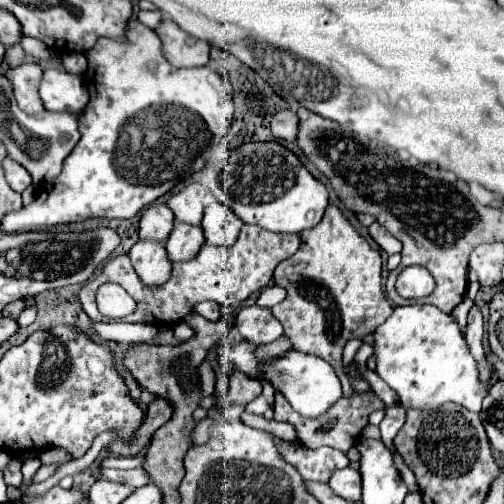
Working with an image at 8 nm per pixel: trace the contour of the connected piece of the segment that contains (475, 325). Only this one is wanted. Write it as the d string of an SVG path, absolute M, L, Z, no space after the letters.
M473 306L469 310L469 322L467 322L467 328L465 328L465 338L467 338L467 344L473 352L473 356L477 358L479 366L481 366L481 378L489 378L489 370L487 370L487 364L485 364L485 356L483 356L483 346L481 346L481 338L483 338L483 314L479 310L479 306Z

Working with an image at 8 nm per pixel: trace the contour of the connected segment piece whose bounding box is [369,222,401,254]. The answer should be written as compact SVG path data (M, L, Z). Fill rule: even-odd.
M373 222L373 224L369 226L369 236L371 236L387 254L397 254L397 252L401 252L401 242L399 242L397 238L393 238L381 224Z

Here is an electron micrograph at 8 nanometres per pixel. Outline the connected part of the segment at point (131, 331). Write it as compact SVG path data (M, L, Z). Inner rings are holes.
M93 322L92 328L105 340L115 340L115 342L147 342L157 336L159 328L153 324L125 324L125 322Z

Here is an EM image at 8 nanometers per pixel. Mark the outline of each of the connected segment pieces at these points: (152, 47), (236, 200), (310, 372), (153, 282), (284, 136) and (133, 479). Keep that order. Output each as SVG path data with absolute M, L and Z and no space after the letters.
M139 20L127 22L125 40L99 38L85 56L89 68L87 74L83 74L83 82L91 100L77 116L81 138L65 158L63 170L59 178L53 180L53 186L43 186L43 192L31 206L5 216L1 222L3 232L43 230L87 218L133 218L143 206L149 206L183 182L185 176L189 178L193 172L199 172L229 132L233 120L229 82L207 66L173 68L161 54L161 40L155 30L143 26Z
M261 142L257 146L261 148L245 144L231 150L227 162L215 166L213 170L211 166L205 166L197 174L197 180L209 180L209 190L213 196L231 208L245 224L287 234L299 234L317 226L329 204L329 194L323 182L315 180L301 160L277 142Z
M223 338L219 344L219 360L221 360L225 376L229 376L231 372L241 372L253 380L269 382L275 388L275 392L281 392L285 396L285 400L291 404L291 408L301 412L305 418L317 418L319 414L327 412L341 398L341 382L339 382L333 366L319 356L299 352L295 348L287 350L287 354L283 354L279 358L259 358L257 346L253 342L241 340L231 346L231 340Z
M139 240L129 250L131 264L145 286L159 288L167 278L171 278L171 262L165 254L165 246L161 242L143 242Z
M281 110L273 116L271 120L271 132L275 138L285 140L285 142L293 142L297 136L297 114L291 110Z
M99 468L99 478L129 484L133 488L149 484L149 476L141 468L135 468L135 470L105 470L105 468Z

